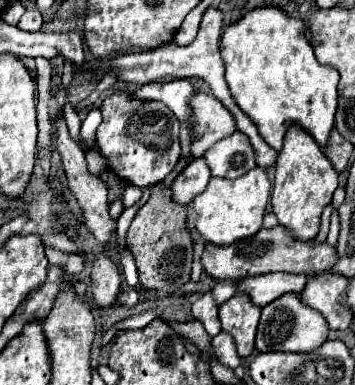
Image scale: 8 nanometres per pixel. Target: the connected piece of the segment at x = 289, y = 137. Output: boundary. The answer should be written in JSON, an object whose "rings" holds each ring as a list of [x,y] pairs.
{"rings":[[[291,127],[285,135],[285,145],[275,165],[275,183],[271,193],[271,205],[279,225],[289,229],[291,237],[299,241],[315,239],[321,225],[321,213],[331,203],[337,185],[337,173],[323,149],[301,127]]]}

